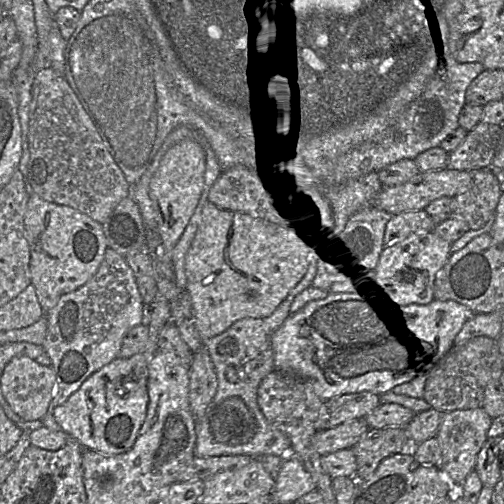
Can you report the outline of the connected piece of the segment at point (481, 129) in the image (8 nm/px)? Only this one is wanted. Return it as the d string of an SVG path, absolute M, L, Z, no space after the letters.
M478 123L464 141L449 154L447 168L459 171L481 170L492 165L502 137L502 125Z

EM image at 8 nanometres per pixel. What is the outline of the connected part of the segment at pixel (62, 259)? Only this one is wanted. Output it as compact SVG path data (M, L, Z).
M35 194L29 197L24 225L30 248L31 285L35 287L38 301L46 314L62 295L80 288L95 275L108 245L102 224L74 208L45 201Z

